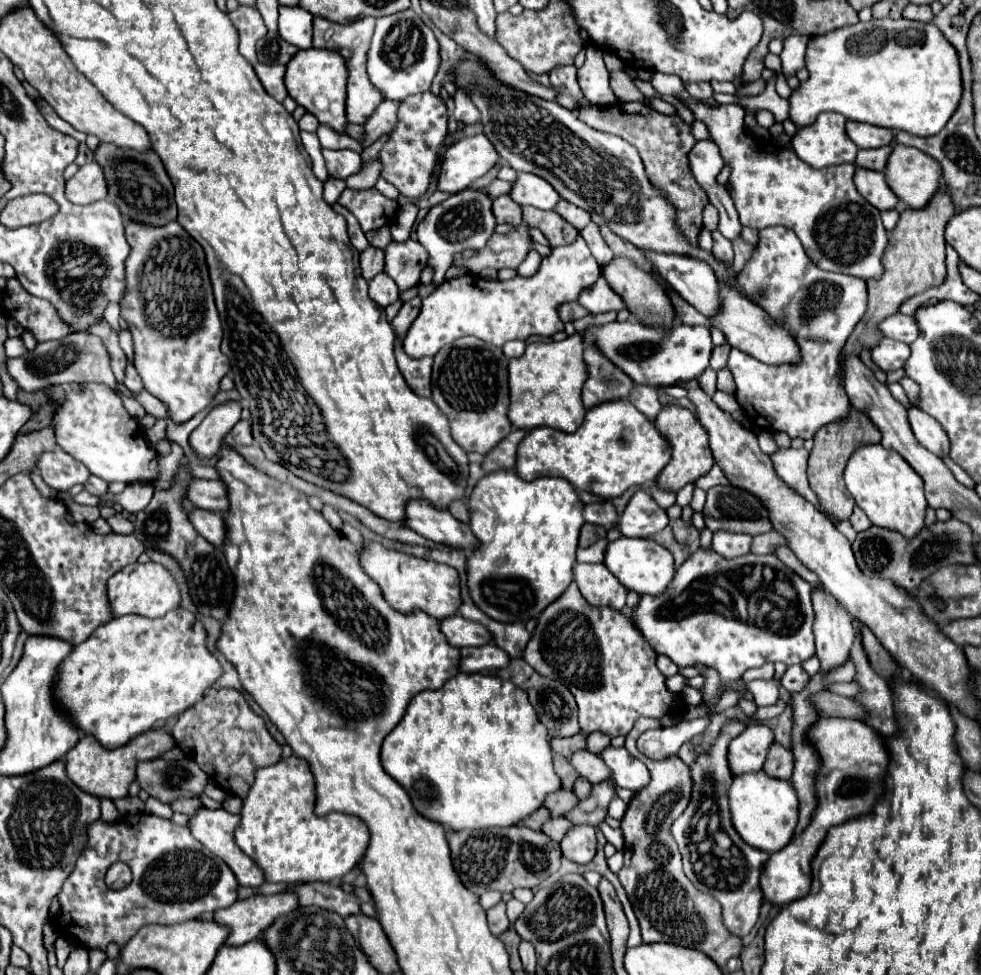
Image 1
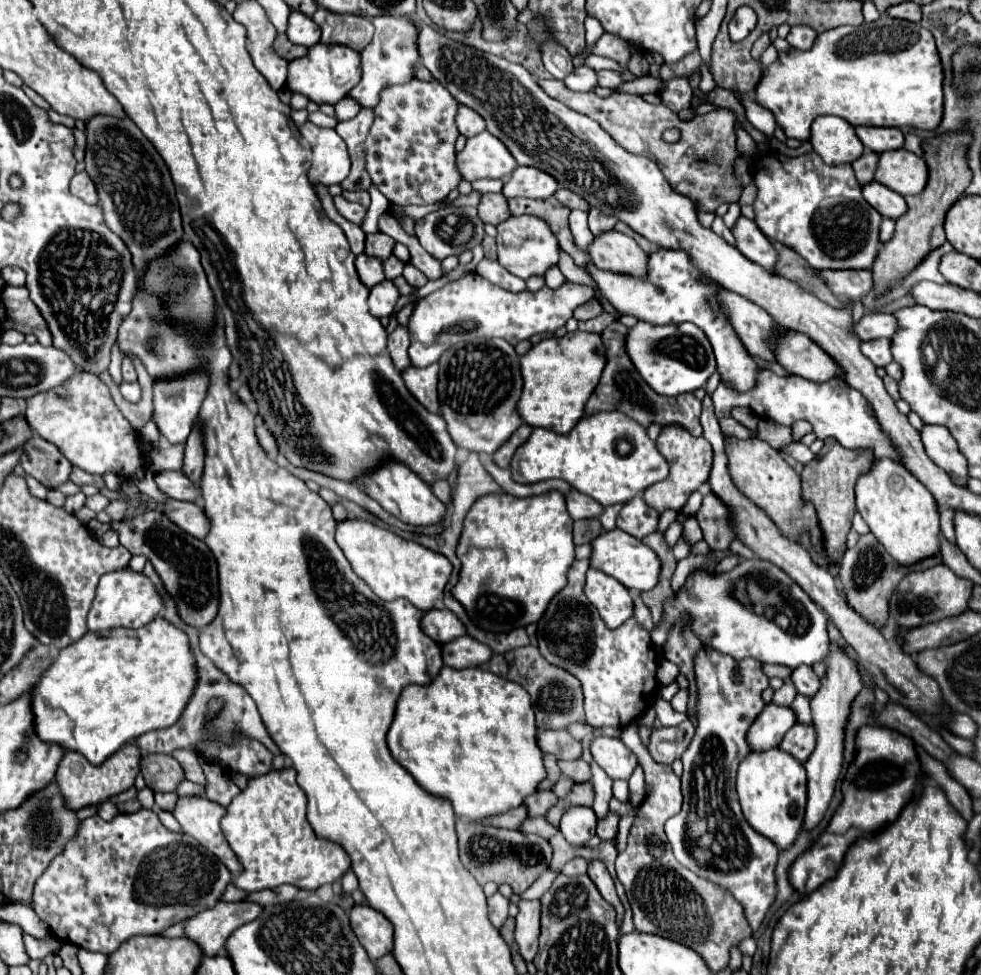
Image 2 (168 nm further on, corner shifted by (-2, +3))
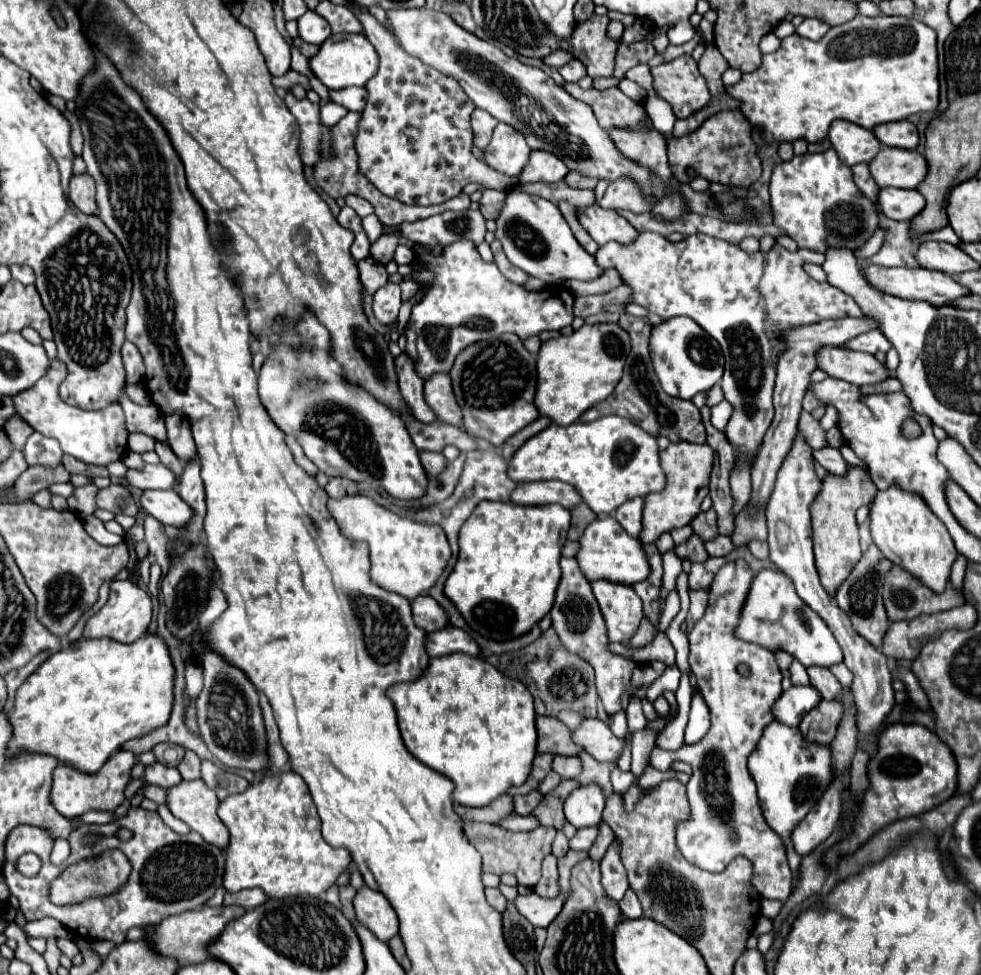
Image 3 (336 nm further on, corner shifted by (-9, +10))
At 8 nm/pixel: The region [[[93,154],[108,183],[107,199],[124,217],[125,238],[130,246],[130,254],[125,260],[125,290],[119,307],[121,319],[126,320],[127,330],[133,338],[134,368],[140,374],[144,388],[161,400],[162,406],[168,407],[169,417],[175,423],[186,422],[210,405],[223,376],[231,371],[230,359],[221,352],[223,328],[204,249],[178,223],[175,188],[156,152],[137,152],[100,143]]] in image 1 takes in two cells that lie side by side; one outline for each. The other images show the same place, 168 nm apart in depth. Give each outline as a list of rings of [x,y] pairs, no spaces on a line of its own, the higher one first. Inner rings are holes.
[[[100,143],[93,154],[95,161],[103,168],[108,183],[107,199],[120,209],[124,218],[152,226],[163,226],[177,219],[175,188],[156,152],[137,152],[110,143]]]
[[[123,219],[125,238],[130,254],[125,260],[125,290],[119,301],[120,316],[126,320],[133,338],[133,364],[144,388],[168,407],[175,423],[190,420],[210,405],[219,391],[223,376],[230,374],[231,364],[223,352],[223,328],[216,307],[208,263],[204,249],[188,231],[174,219],[163,226]]]

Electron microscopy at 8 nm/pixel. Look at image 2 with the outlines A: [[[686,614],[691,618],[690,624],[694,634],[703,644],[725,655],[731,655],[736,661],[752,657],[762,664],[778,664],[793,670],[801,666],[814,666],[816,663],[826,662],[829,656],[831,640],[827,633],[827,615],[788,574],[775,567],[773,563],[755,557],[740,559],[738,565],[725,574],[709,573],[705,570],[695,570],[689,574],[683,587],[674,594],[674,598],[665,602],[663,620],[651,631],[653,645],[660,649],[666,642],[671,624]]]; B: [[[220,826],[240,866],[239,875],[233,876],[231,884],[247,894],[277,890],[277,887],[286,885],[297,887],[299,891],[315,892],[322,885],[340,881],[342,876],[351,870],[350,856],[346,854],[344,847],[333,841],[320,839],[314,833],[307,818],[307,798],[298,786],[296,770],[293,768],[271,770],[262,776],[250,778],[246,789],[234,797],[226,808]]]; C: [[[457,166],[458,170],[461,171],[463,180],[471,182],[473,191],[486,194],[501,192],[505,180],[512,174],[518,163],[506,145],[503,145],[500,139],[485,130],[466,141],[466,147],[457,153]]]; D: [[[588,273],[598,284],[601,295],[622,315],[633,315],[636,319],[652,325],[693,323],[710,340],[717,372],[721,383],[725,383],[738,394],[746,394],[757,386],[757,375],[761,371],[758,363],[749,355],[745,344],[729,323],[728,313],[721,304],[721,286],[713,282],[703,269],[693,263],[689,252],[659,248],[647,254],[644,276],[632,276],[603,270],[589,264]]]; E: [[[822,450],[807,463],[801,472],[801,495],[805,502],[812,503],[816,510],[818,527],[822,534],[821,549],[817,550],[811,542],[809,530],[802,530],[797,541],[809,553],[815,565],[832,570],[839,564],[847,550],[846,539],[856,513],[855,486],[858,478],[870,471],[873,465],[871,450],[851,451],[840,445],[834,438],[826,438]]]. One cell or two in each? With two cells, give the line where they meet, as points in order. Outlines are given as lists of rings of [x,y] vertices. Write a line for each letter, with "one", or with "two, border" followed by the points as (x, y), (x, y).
A: one
B: one
C: two, border (504, 180), (482, 178), (470, 181)
D: one
E: one

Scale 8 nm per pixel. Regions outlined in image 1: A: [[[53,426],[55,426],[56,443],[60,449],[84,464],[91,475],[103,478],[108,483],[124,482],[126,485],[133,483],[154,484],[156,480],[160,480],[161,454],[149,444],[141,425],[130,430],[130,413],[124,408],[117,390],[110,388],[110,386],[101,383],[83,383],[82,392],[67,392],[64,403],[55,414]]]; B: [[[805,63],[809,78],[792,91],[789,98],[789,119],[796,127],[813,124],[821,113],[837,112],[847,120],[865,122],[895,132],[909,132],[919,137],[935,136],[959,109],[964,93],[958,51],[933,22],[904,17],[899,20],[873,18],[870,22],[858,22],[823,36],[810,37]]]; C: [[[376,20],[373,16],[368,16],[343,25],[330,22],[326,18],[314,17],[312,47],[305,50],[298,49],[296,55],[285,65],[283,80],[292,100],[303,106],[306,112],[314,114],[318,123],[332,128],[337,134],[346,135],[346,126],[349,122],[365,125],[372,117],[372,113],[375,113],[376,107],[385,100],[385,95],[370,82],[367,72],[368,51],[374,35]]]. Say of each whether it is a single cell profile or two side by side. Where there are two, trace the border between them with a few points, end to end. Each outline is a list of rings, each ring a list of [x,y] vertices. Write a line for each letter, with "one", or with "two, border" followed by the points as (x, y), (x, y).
A: one
B: one
C: two, border (312, 47), (332, 49), (343, 59), (347, 73), (344, 103), (345, 117), (349, 121)

